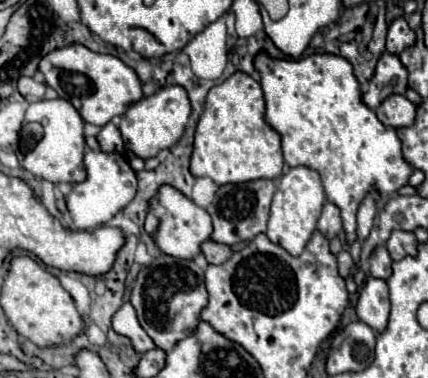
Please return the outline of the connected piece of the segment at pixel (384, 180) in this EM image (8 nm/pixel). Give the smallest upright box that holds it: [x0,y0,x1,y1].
[254,51,412,243]

